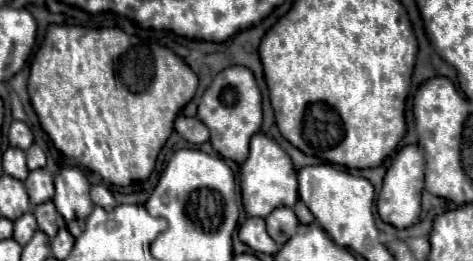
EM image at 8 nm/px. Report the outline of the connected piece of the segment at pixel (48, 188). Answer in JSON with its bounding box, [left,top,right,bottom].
[24,169,54,207]

